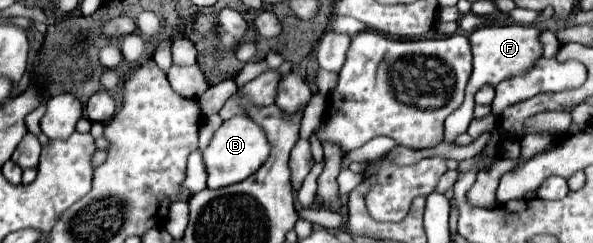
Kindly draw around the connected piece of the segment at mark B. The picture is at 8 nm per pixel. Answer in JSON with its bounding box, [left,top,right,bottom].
[202,114,270,188]

